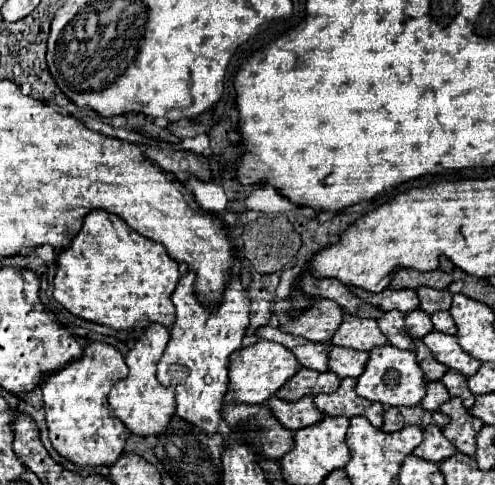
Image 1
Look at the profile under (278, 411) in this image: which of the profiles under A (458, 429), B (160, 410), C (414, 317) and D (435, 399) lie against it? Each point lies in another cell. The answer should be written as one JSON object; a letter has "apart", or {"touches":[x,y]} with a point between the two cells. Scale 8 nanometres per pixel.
{"A":"apart","B":"apart","C":"apart","D":"apart"}

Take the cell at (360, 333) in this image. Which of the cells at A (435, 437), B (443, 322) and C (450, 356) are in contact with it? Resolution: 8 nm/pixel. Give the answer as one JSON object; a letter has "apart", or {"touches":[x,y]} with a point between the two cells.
{"A":"apart","B":"apart","C":"apart"}

